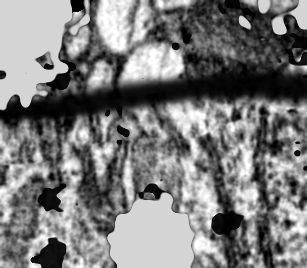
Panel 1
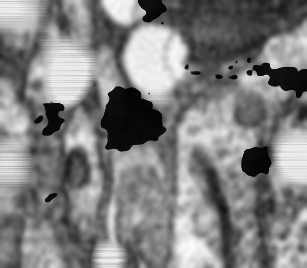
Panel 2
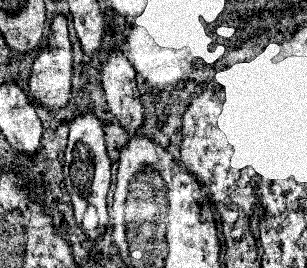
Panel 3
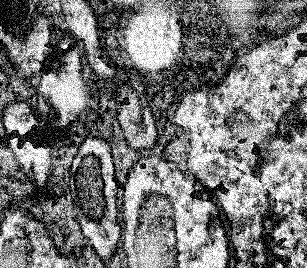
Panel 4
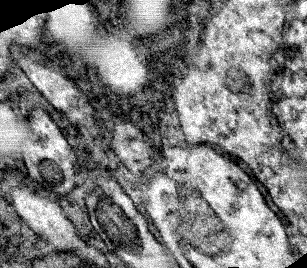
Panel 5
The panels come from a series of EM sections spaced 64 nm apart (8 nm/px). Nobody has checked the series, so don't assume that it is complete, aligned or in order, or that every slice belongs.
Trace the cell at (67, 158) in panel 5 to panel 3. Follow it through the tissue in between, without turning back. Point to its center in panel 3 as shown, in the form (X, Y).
(51, 82)

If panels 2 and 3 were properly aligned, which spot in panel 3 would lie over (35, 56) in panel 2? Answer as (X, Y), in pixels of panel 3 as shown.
(41, 44)

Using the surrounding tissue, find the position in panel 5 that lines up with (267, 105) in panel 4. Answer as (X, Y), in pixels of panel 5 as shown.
(251, 50)

